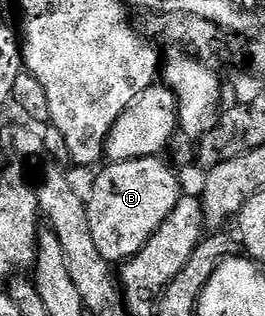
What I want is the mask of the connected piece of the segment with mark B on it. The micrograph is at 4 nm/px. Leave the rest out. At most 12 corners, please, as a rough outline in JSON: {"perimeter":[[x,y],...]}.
{"perimeter":[[164,157],[110,162],[87,194],[103,260],[124,264],[183,196]]}

